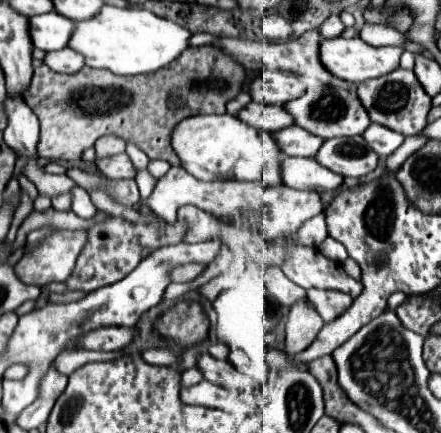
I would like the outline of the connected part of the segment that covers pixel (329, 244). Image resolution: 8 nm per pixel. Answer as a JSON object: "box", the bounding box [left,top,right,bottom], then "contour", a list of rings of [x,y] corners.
{"box":[319,238,347,262],"contour":[[[325,238],[325,242],[319,246],[319,252],[331,260],[337,260],[337,262],[345,262],[347,258],[347,250],[345,246],[341,246],[337,240],[333,238]]]}

